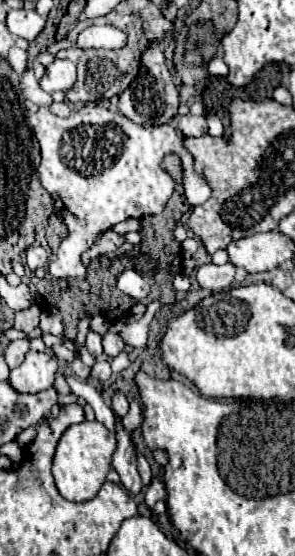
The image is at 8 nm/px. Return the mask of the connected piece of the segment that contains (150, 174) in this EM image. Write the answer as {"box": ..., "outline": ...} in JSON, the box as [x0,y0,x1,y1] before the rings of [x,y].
{"box":[27,103,211,279],"outline":[[[87,103],[67,119],[51,113],[49,107],[41,107],[27,123],[41,147],[41,183],[53,197],[55,211],[69,229],[67,239],[61,241],[55,253],[57,257],[49,263],[49,273],[55,279],[83,279],[85,265],[81,263],[81,255],[103,231],[129,217],[143,219],[165,209],[175,191],[175,181],[161,167],[165,155],[179,155],[183,179],[189,179],[189,187],[195,189],[199,203],[205,203],[211,195],[207,183],[193,171],[193,157],[183,147],[183,133],[169,123],[143,127],[121,115],[119,109],[107,109],[97,103]]]}

